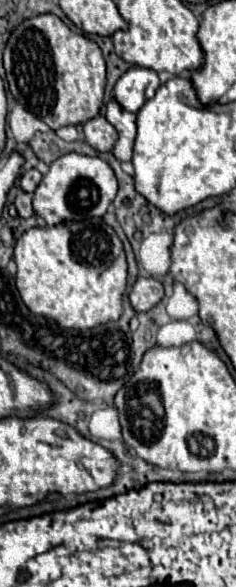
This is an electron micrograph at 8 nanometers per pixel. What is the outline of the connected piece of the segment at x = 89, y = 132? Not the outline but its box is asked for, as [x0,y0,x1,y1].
[84,116,118,152]

